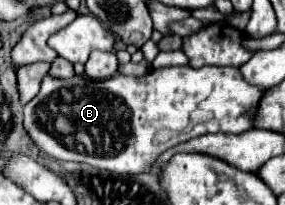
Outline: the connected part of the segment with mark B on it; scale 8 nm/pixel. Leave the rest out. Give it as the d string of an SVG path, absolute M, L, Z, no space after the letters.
M185 65L185 67L161 67L161 69L151 69L149 73L145 73L141 77L113 75L113 77L103 79L103 81L93 81L89 77L83 77L83 75L75 75L71 79L55 79L55 77L47 75L41 83L41 91L37 93L37 97L33 97L23 107L23 127L25 127L25 133L29 135L29 139L37 145L37 149L43 151L45 155L53 157L53 159L85 163L85 165L91 165L95 169L117 171L117 173L143 173L143 171L151 171L153 159L157 155L161 155L169 147L175 147L177 143L189 141L193 137L201 137L205 133L241 133L245 129L251 129L253 127L251 117L253 117L253 111L255 111L259 99L261 99L261 89L245 83L245 79L241 77L237 67L199 67L199 69L193 69L189 65Z

